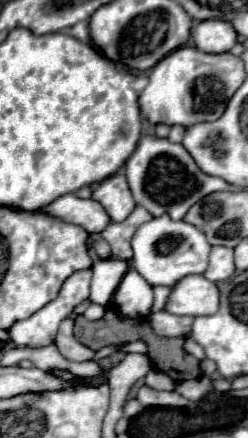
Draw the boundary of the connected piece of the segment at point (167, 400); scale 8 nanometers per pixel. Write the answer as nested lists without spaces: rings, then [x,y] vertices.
[[[148,385],[138,389],[136,399],[144,407],[184,407],[184,397],[176,391],[154,391]]]

